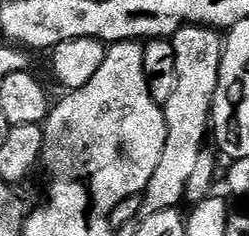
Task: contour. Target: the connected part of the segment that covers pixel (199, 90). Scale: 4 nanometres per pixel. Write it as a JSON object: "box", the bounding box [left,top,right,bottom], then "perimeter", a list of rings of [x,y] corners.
{"box":[141,24,224,216],"perimeter":[[[187,24],[176,30],[170,37],[173,55],[177,57],[177,87],[169,102],[162,105],[167,133],[165,150],[161,150],[161,162],[149,178],[149,186],[141,193],[141,208],[152,216],[161,210],[179,208],[187,194],[187,183],[197,166],[197,158],[205,150],[211,128],[211,107],[217,94],[217,82],[221,78],[224,37],[214,28],[204,28],[202,24]]]}

